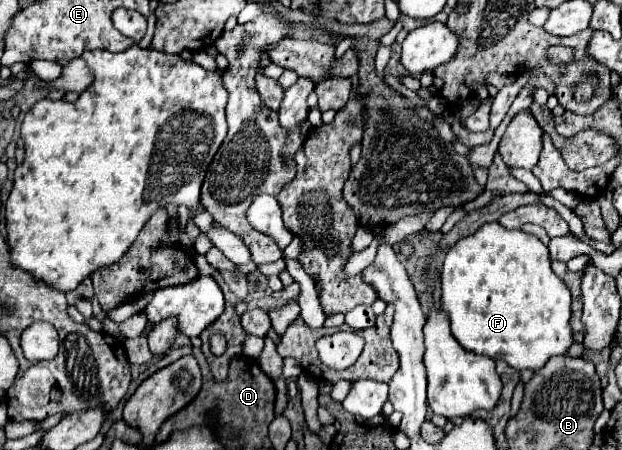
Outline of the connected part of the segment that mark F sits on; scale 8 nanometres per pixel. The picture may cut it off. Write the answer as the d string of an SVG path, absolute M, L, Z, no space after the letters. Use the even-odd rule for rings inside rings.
M486 223L474 235L460 239L448 253L440 273L440 309L450 317L452 335L470 353L504 359L510 367L538 371L554 355L568 355L574 341L570 327L572 297L566 283L552 271L548 247L524 231L508 231L500 223Z

